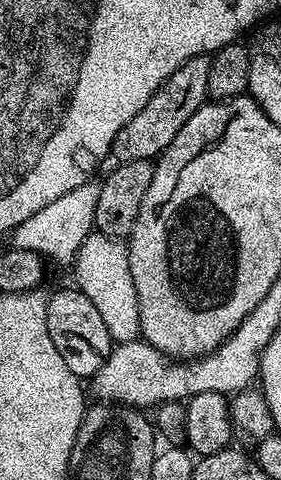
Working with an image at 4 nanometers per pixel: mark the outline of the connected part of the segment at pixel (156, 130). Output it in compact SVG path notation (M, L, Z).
M206 53L186 59L186 63L182 63L178 71L174 71L174 75L170 75L170 79L166 79L166 83L162 83L158 91L154 91L146 107L142 107L142 111L138 111L138 115L134 115L134 119L130 119L130 123L126 123L122 131L118 131L118 135L112 140L111 156L116 156L115 160L120 163L159 158L164 149L170 147L174 135L178 135L178 131L186 127L186 119L190 119L190 115L197 113L209 100L211 62L211 56Z

